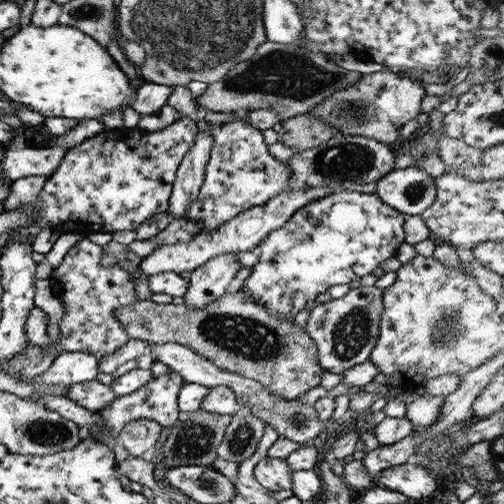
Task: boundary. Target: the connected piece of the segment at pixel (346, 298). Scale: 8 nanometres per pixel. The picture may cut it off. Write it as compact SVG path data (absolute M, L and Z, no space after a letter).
M360 285L350 289L343 297L316 305L313 311L310 311L304 329L317 346L317 359L321 367L328 372L341 374L342 371L368 361L378 340L383 310L383 290L376 285Z

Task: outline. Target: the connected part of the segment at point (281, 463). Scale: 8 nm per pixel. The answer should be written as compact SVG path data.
M266 455L256 463L253 470L256 480L268 491L290 490L293 470L283 458Z

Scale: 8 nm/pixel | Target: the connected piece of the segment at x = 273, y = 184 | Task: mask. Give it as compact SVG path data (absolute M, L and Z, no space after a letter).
M246 120L231 121L230 123L221 125L214 133L214 144L210 150L210 160L206 164L205 178L199 191L199 196L191 202L187 207L186 218L190 220L202 220L202 233L220 229L225 222L237 216L245 210L252 209L268 202L278 194L284 192L284 188L288 188L292 178L292 171L288 167L287 162L280 162L274 156L270 155L269 147L266 145L266 139L262 135L262 131L257 130Z

